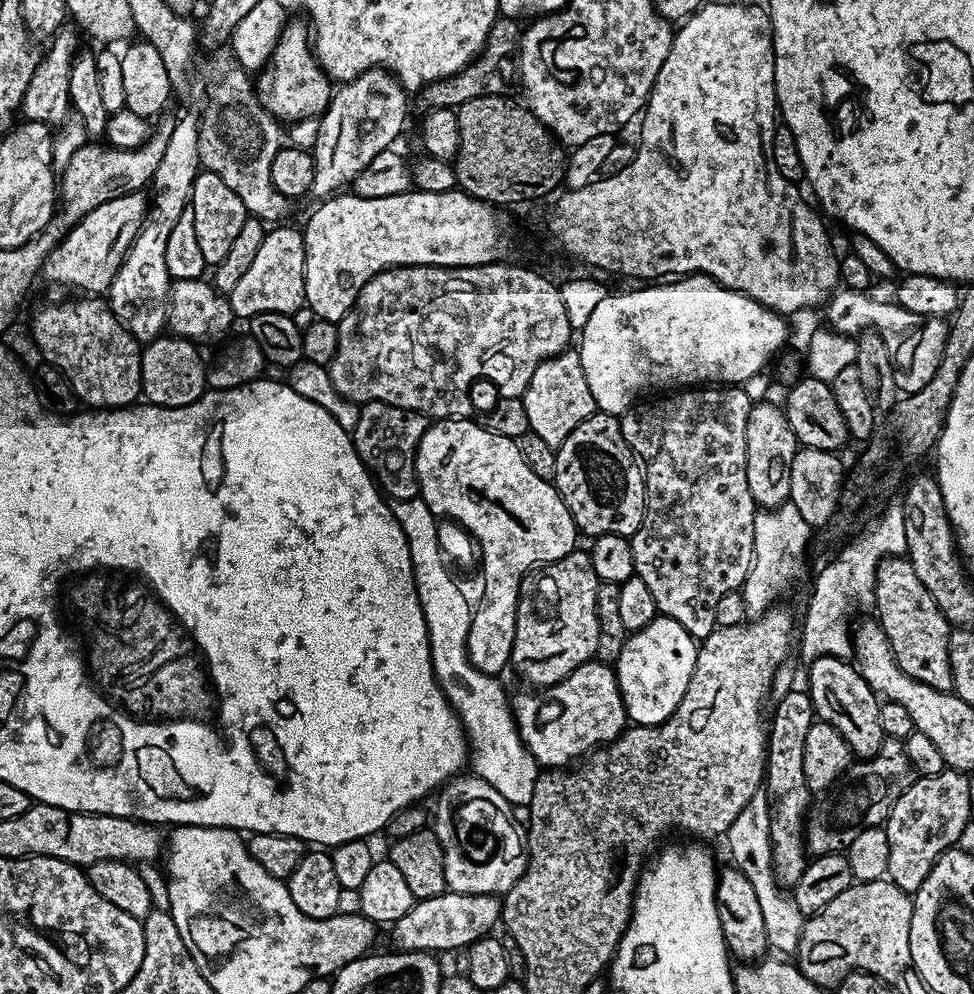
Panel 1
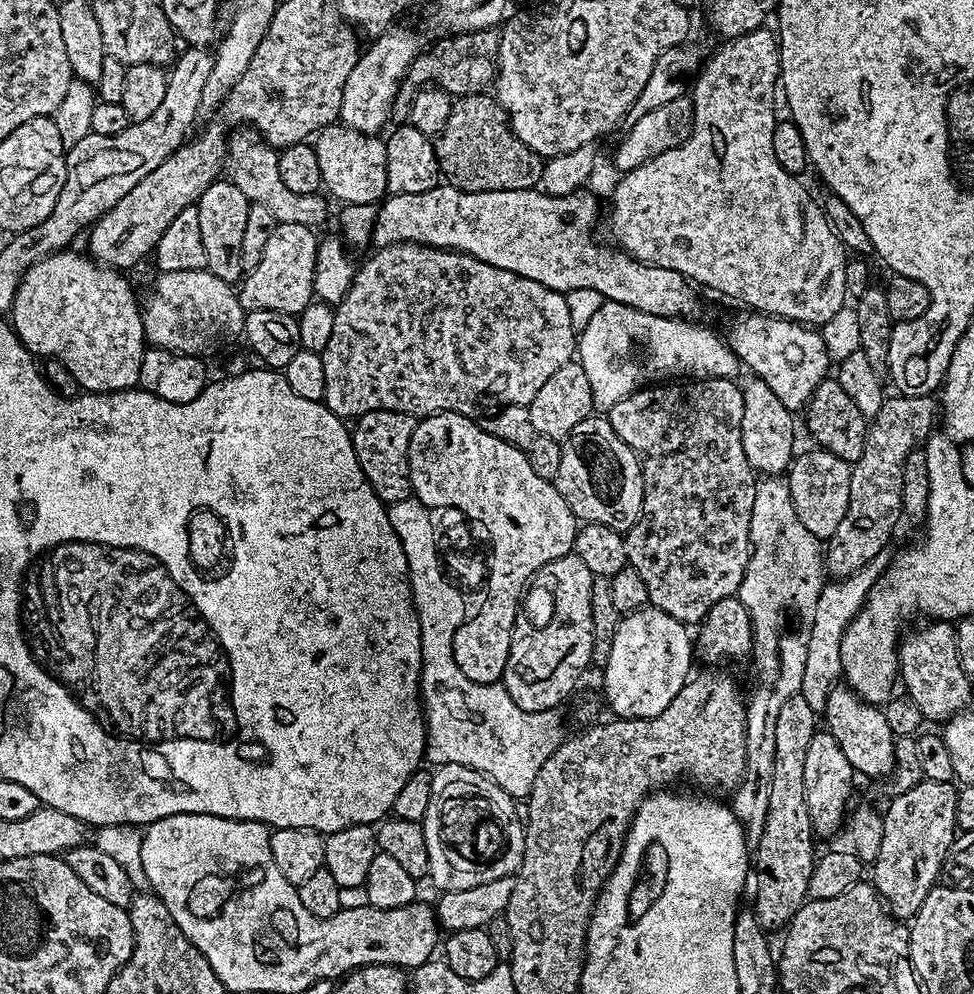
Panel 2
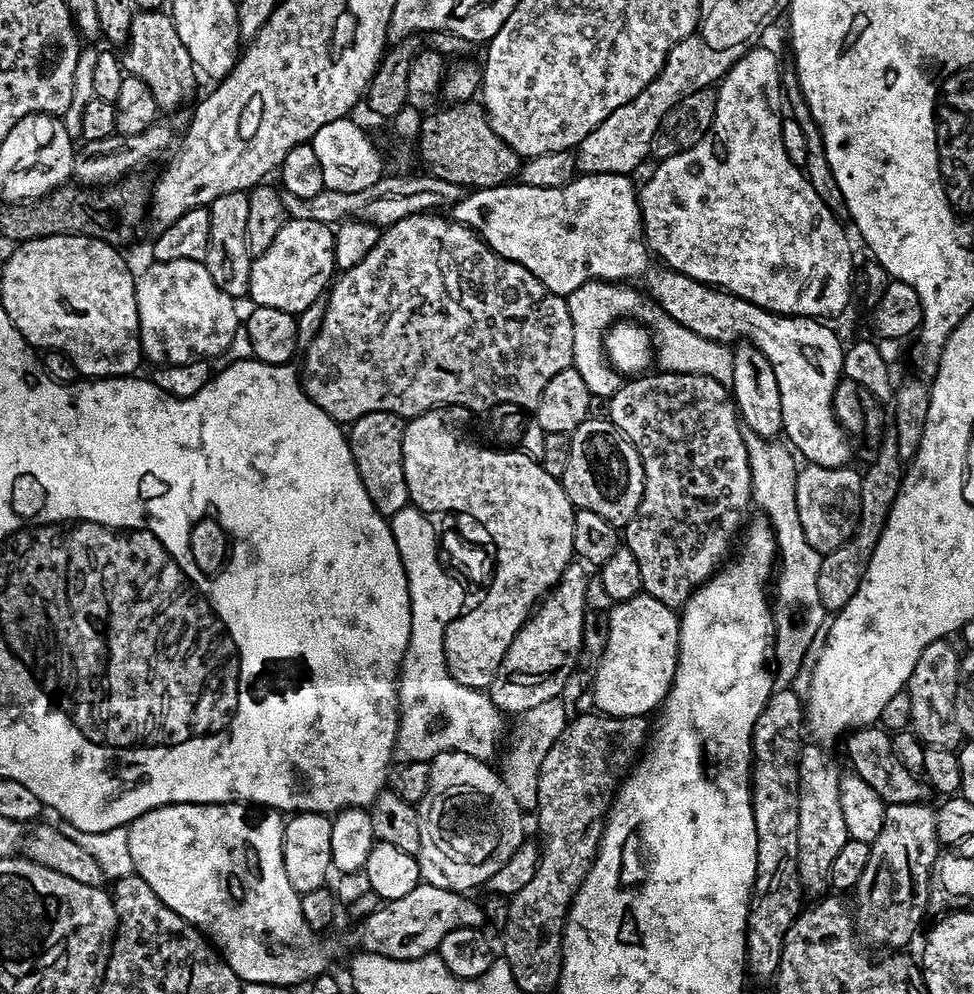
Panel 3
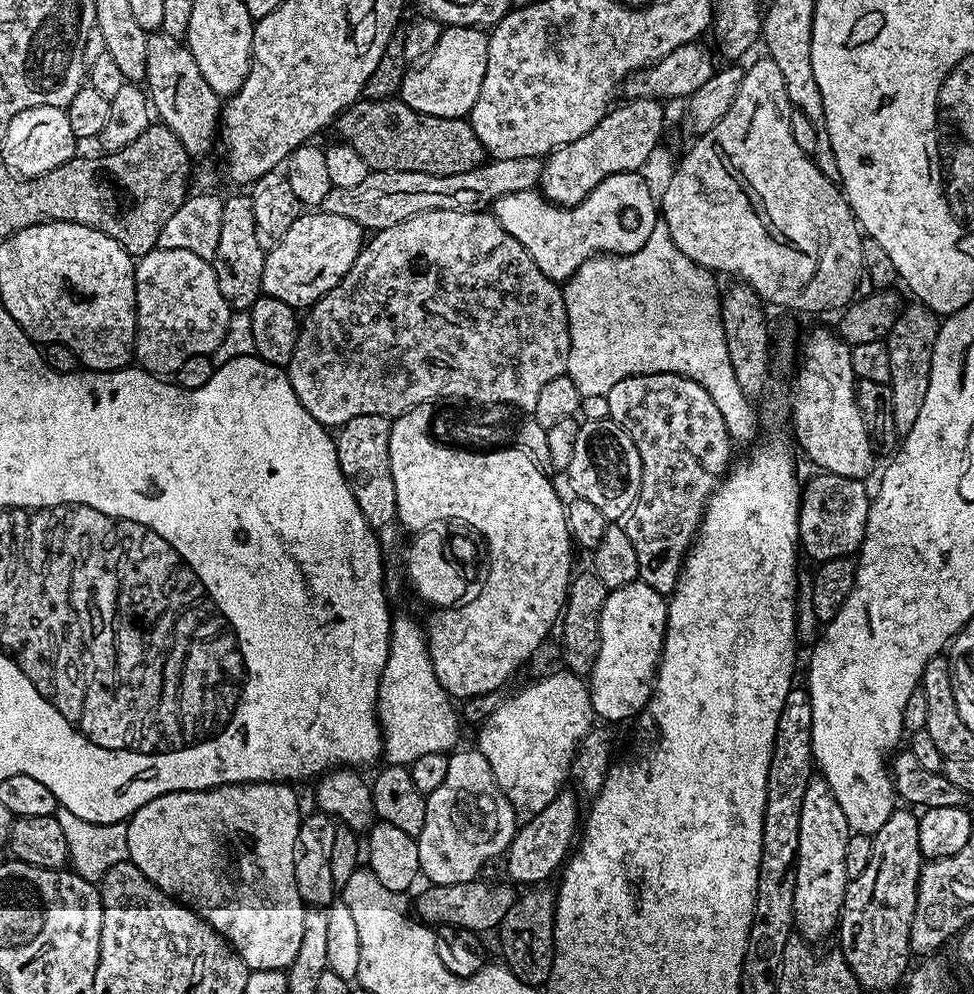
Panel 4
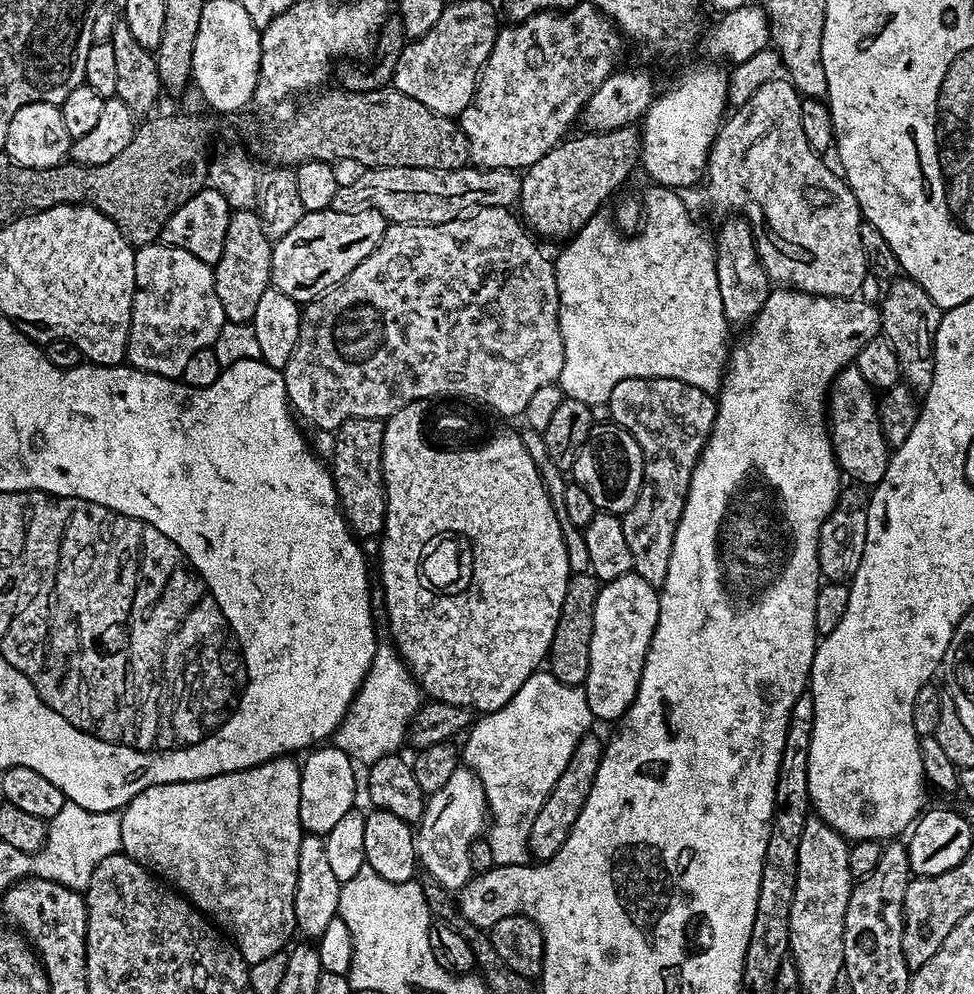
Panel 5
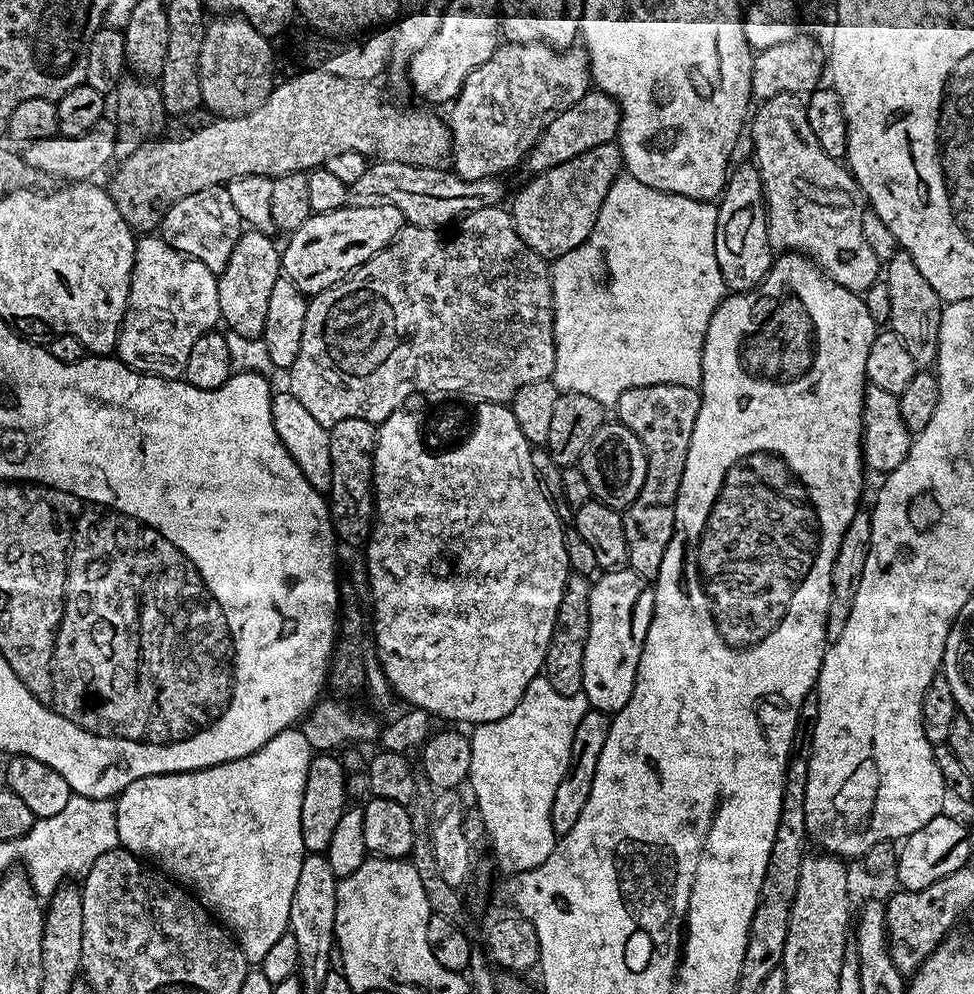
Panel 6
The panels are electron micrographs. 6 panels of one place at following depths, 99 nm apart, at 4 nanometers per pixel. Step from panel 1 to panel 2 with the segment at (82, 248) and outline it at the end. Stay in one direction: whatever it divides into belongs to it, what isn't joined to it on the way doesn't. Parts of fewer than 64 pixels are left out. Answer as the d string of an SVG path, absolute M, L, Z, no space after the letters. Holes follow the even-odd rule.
M212 124L197 140L189 139L183 143L172 156L166 158L156 170L147 174L142 182L138 182L130 194L121 200L109 210L105 216L100 217L95 224L91 225L88 236L88 248L91 259L97 264L103 264L107 267L117 270L129 270L139 262L143 256L151 257L156 250L158 238L166 234L166 226L182 214L182 210L193 207L200 195L216 180L221 179L222 173L226 168L226 131L220 124Z

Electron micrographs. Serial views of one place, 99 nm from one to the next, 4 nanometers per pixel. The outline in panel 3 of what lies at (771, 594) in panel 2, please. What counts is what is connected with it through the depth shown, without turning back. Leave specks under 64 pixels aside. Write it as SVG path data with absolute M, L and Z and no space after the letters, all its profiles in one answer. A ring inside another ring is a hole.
M745 431L746 454L750 462L752 479L752 499L755 507L760 507L763 519L768 521L776 536L776 554L778 567L774 572L776 592L771 597L772 621L776 635L774 649L774 672L781 685L788 686L800 672L812 643L819 641L826 624L826 613L822 598L818 594L818 566L822 553L814 550L806 542L806 533L802 531L802 522L798 519L796 501L797 457L787 443L776 438L765 438Z

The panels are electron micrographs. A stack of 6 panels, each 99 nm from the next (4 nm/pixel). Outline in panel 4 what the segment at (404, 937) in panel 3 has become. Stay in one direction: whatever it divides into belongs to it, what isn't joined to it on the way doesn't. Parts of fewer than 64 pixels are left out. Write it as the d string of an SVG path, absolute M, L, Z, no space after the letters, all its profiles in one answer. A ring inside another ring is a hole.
M484 878L467 880L461 884L438 884L428 889L414 900L414 912L428 926L449 924L462 926L471 932L487 934L488 931L499 929L502 918L506 918L506 910L518 899L517 893L507 883L487 884Z

